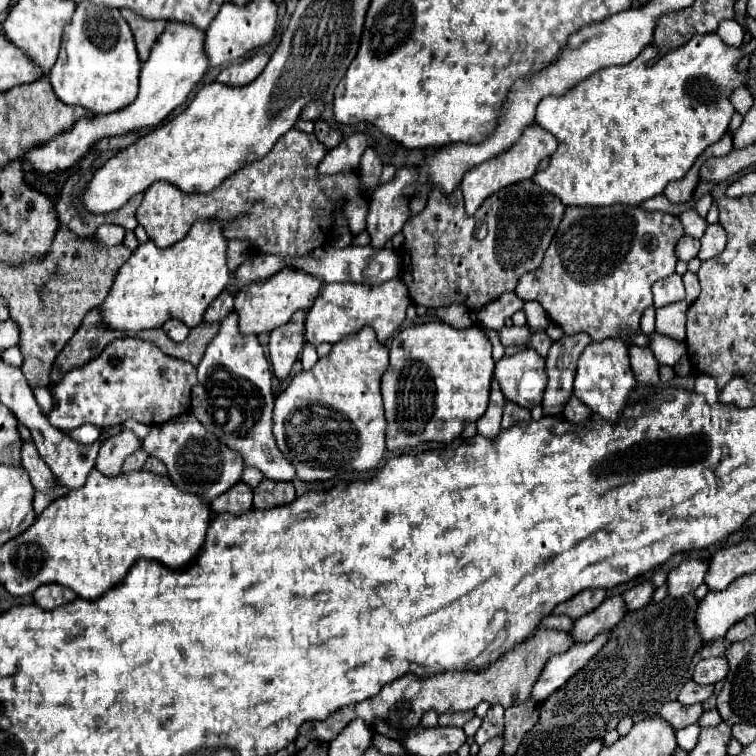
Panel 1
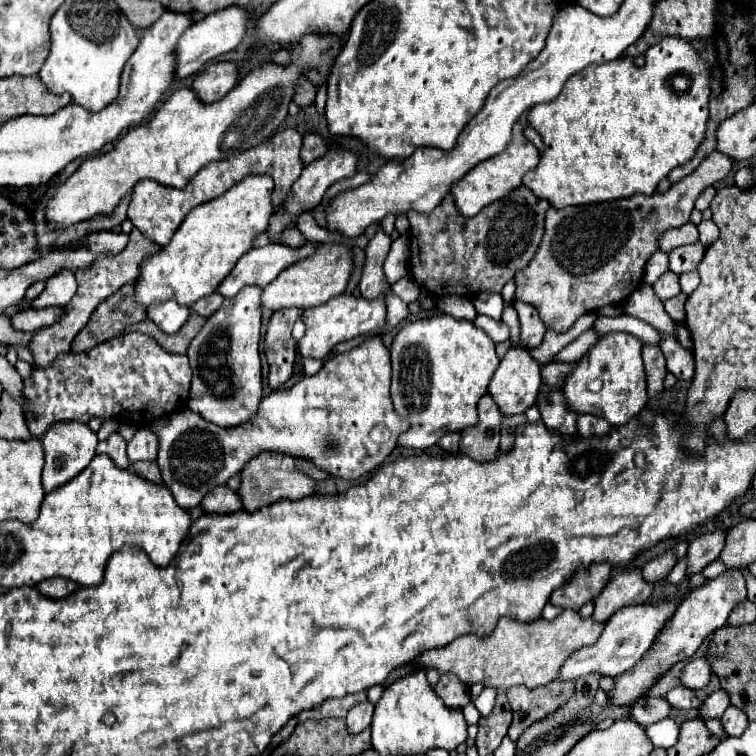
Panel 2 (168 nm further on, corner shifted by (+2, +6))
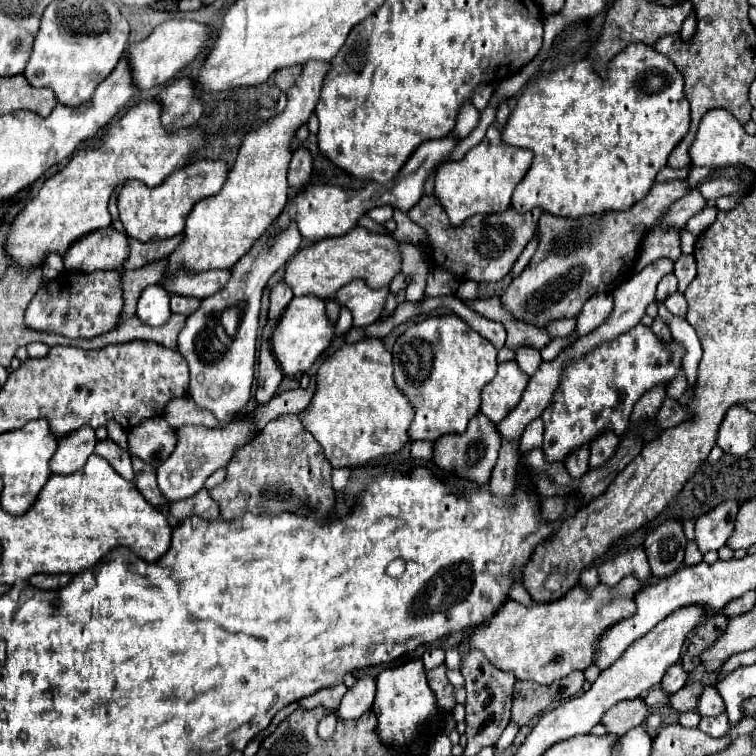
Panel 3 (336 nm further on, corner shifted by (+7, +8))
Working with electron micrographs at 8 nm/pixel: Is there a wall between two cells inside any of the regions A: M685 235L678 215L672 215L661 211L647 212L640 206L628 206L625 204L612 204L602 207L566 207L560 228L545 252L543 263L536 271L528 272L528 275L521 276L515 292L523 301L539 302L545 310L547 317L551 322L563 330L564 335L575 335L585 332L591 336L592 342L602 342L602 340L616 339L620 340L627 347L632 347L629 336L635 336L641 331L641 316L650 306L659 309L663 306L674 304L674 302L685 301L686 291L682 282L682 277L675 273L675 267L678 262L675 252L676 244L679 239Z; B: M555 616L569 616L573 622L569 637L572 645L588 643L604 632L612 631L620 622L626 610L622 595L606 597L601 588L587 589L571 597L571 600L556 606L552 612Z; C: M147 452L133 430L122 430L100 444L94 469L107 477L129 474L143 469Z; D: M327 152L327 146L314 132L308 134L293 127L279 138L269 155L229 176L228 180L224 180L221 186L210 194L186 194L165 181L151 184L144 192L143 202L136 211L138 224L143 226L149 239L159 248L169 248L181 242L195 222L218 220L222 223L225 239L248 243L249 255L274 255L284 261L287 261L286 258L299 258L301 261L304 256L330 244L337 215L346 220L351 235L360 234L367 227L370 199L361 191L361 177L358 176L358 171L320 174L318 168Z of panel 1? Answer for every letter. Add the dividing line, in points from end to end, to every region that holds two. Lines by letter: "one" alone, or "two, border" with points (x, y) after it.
A: two, border (674, 273), (662, 277), (651, 287), (654, 305)
B: two, border (606, 597), (594, 609), (575, 620)
C: two, border (141, 447), (133, 451), (124, 460), (121, 465), (122, 472)
D: one

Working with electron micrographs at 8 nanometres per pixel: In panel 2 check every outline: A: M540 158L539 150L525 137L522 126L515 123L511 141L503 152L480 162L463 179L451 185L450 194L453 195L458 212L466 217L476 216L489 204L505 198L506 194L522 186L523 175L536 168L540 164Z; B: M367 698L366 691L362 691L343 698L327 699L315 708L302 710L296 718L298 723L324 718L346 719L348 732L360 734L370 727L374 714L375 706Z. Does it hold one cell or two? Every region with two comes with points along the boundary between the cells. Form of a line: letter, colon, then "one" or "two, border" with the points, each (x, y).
A: one
B: two, border (367, 700), (357, 702), (346, 713), (346, 718)

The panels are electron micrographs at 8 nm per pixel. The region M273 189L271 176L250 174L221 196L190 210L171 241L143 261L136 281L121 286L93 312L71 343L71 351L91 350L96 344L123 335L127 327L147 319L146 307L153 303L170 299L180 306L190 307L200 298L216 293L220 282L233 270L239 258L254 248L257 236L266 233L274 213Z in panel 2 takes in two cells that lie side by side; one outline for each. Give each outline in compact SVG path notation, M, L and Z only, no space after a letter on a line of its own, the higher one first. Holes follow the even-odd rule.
M250 174L221 196L190 210L171 241L160 252L143 261L136 278L135 301L144 307L162 300L175 300L190 307L216 290L233 270L239 258L254 248L259 234L266 233L274 208L273 178L267 174Z
M136 281L121 286L93 312L71 343L73 353L91 350L96 344L123 335L127 327L147 319L146 307L135 301Z

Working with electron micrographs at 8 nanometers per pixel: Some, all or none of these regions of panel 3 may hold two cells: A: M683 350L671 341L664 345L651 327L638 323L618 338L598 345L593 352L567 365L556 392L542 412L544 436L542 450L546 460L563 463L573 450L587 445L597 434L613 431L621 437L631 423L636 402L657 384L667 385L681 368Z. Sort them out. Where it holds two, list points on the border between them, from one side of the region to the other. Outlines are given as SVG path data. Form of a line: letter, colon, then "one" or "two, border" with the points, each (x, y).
A: one

